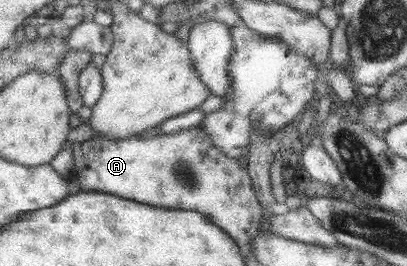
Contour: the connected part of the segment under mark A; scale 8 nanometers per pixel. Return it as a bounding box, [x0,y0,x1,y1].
[71,126,266,250]

